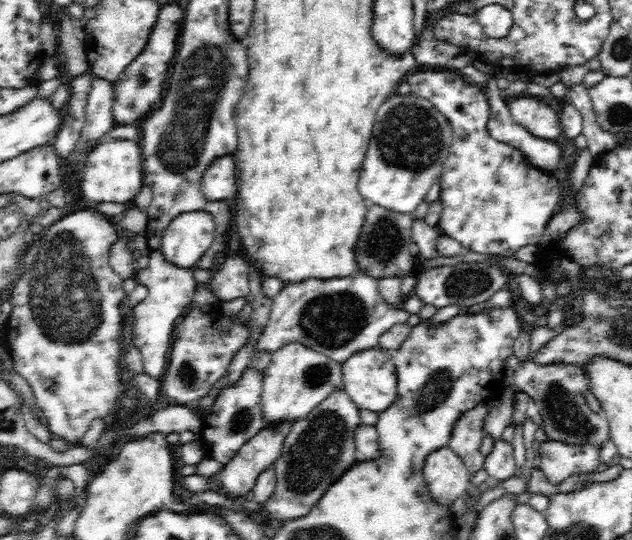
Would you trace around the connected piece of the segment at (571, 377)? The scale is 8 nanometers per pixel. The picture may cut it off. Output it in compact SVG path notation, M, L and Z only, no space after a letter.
M512 354L504 363L505 385L518 388L531 397L538 407L538 413L542 417L541 428L547 433L548 440L558 440L571 445L592 445L599 447L610 438L609 423L602 414L594 414L585 399L588 390L586 373L578 366L566 363L552 363L546 365L536 364L533 361L522 362Z

